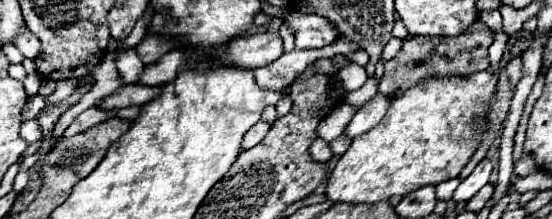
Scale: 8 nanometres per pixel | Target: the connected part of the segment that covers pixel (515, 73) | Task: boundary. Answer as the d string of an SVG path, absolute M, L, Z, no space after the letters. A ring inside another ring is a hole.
M517 57L517 59L509 61L509 65L507 65L507 75L509 75L509 79L511 79L511 83L513 83L513 85L517 85L517 81L521 79L521 67L523 67L521 57Z

